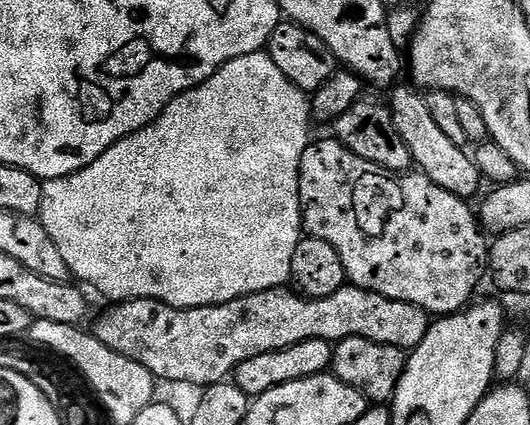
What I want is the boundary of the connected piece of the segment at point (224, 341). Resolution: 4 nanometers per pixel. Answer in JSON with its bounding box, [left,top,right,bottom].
[94,285,430,388]

